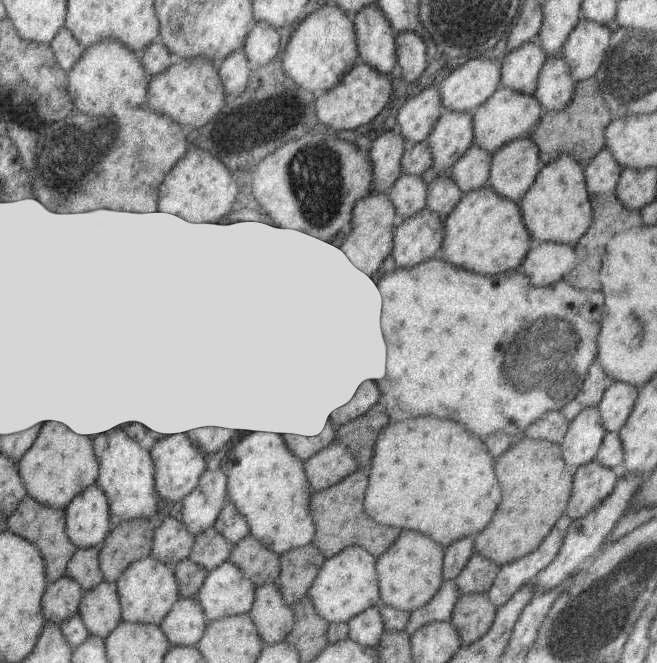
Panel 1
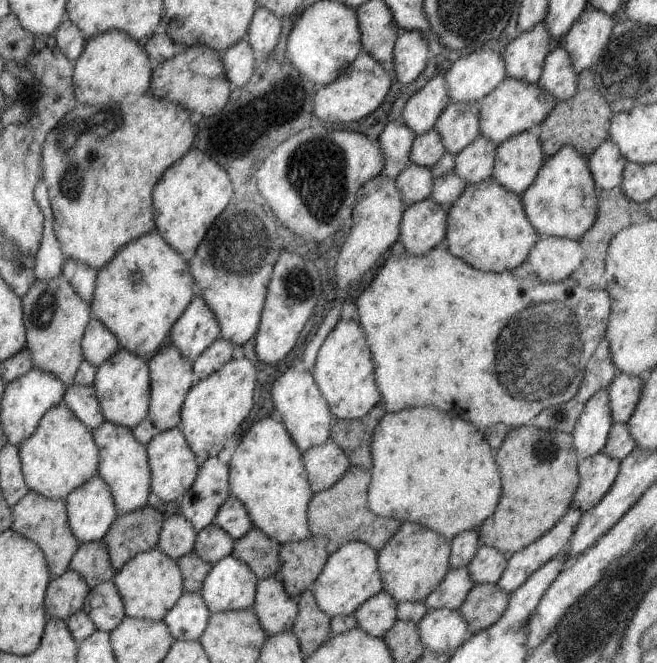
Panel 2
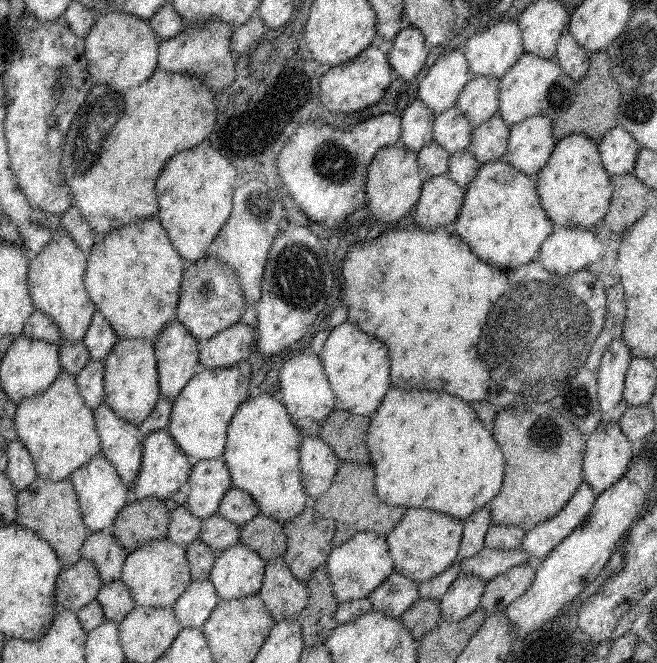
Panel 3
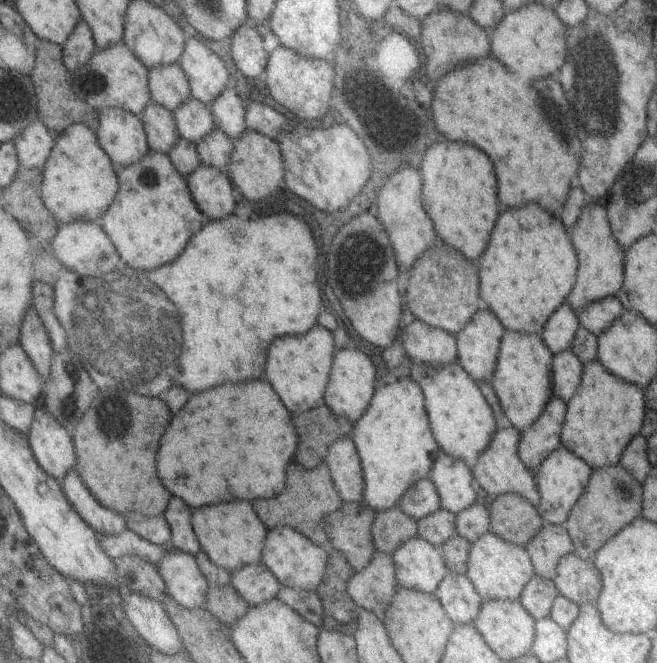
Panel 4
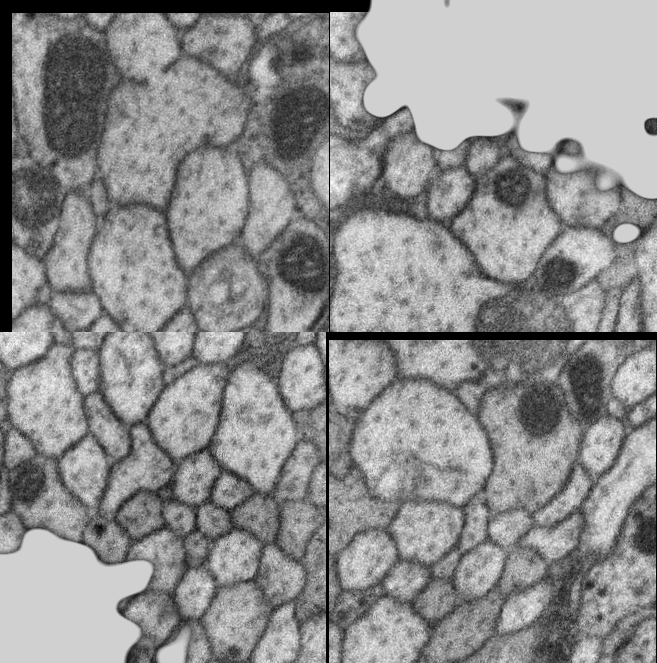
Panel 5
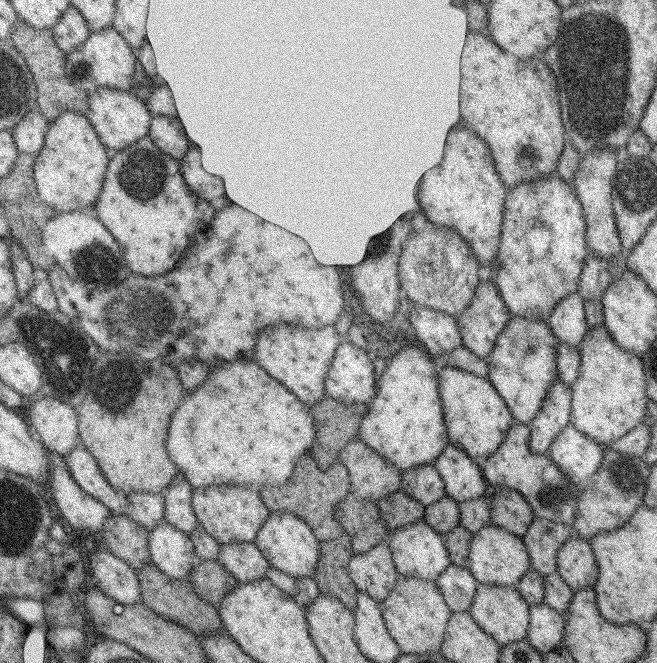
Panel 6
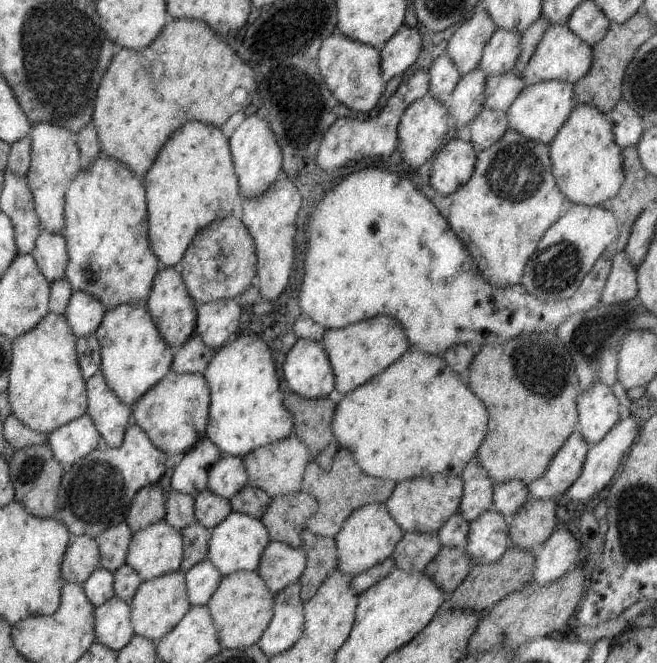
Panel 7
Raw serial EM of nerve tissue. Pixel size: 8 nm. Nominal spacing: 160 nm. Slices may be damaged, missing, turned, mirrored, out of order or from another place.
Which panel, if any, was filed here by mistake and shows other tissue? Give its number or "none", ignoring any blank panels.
none

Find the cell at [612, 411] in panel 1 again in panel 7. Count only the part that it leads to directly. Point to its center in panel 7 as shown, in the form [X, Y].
[640, 354]

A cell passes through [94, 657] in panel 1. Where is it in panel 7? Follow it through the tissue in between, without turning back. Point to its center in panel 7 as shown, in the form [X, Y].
[113, 629]

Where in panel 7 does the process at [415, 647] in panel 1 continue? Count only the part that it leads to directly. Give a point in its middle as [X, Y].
[487, 539]

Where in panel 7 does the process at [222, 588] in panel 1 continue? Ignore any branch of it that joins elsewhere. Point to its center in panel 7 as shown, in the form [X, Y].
[236, 544]

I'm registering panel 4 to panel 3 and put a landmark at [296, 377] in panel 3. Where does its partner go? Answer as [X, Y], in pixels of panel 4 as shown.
[360, 377]

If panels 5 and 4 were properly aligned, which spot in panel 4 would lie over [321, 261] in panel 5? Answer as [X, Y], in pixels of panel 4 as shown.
[347, 248]

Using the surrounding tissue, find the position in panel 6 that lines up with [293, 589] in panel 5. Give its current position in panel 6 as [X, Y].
[360, 590]

